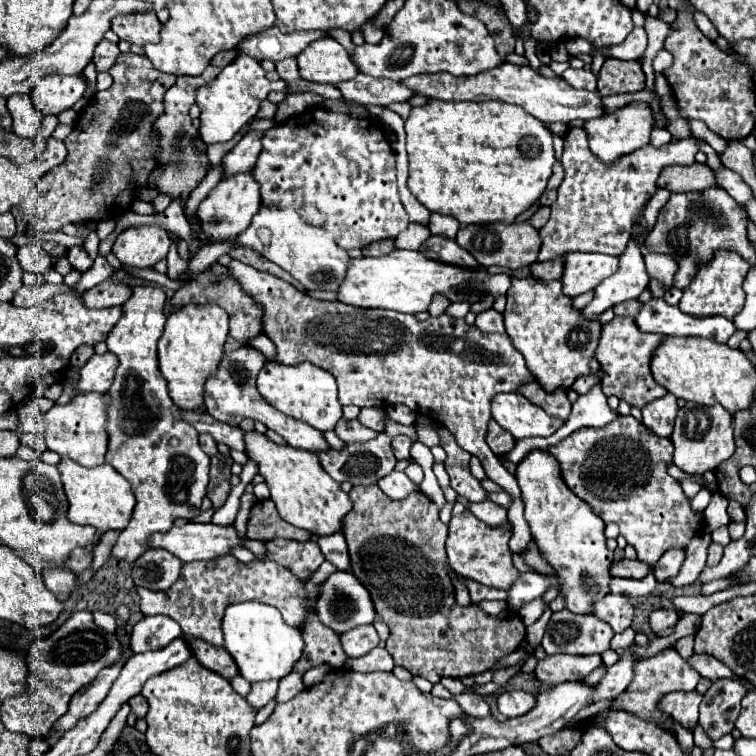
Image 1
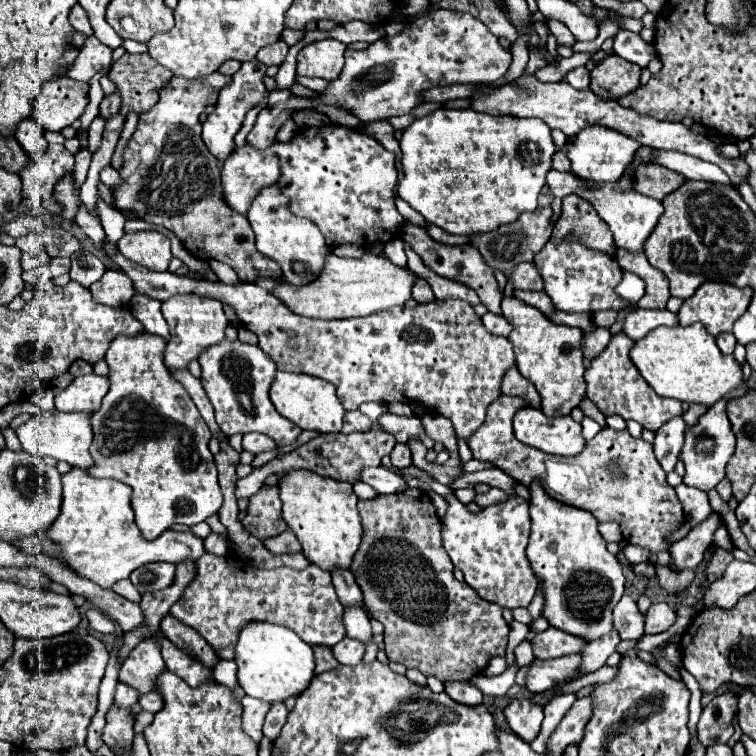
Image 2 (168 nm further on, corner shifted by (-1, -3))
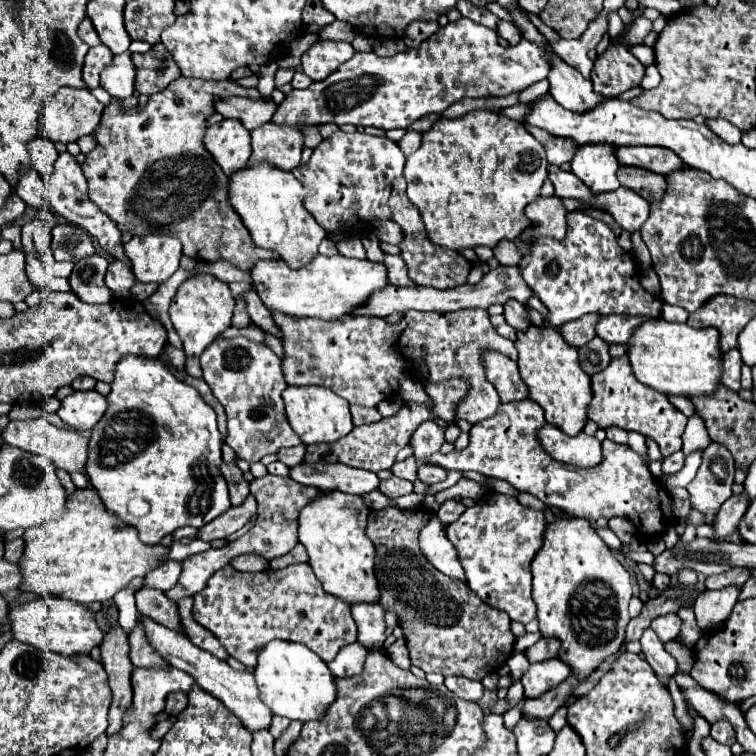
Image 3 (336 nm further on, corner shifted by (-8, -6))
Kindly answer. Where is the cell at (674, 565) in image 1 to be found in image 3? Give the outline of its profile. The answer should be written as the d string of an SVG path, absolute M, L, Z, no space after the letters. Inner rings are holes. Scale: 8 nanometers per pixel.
M746 493L742 495L732 495L728 501L722 503L722 507L718 509L718 515L714 517L714 523L710 525L716 537L728 537L736 531L738 521L742 519L742 515L746 513L746 505L748 505L748 497Z

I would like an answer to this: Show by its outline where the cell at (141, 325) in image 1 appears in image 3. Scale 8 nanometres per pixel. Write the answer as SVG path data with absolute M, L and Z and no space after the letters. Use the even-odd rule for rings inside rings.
M126 355L116 363L108 411L90 431L88 477L106 507L122 521L136 527L142 543L156 545L178 527L192 525L200 529L230 507L228 487L220 473L220 447L222 435L216 427L216 413L194 387L180 381L162 359ZM202 459L210 459L206 471Z

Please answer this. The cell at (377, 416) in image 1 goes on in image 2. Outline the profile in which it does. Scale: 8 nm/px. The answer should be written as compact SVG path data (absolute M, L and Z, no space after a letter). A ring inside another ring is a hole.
M383 414L379 418L379 424L383 430L391 432L399 444L409 444L411 440L419 440L427 448L433 448L433 440L425 434L425 428L417 416L395 416L395 414Z

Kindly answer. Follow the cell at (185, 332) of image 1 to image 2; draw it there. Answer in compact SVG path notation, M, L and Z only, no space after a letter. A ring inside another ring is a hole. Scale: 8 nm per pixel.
M175 294L163 302L161 312L171 332L171 342L167 344L163 356L167 368L187 368L187 364L191 360L197 360L205 348L219 344L225 338L225 328L229 320L223 312L223 304L215 298L195 296L195 294Z

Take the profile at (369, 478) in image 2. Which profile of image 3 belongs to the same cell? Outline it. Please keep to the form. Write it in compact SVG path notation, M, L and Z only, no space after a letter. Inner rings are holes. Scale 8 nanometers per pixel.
M342 463L296 465L290 469L290 477L302 485L312 485L320 491L338 489L352 495L364 495L380 487L380 477L376 473L346 467Z

